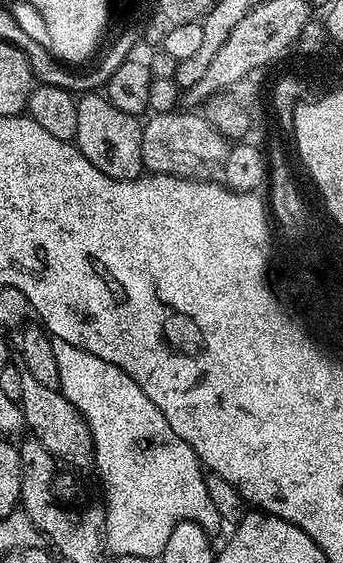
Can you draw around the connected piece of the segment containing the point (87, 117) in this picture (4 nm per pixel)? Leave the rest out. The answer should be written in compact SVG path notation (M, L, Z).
M85 92L77 98L79 128L75 145L77 149L107 176L122 182L143 174L143 140L141 139L142 123L134 115L115 108L111 100L101 92Z

